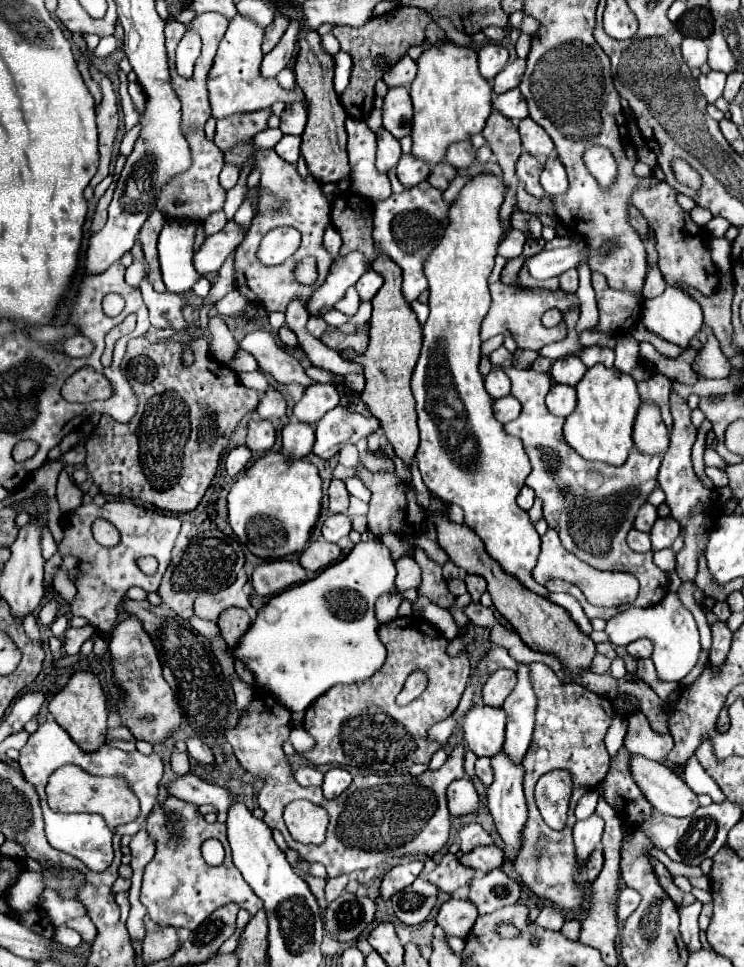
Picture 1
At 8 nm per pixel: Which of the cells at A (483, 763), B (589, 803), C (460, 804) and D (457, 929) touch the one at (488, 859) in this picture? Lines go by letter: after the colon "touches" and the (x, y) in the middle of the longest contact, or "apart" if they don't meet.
A: apart
B: apart
C: apart
D: apart

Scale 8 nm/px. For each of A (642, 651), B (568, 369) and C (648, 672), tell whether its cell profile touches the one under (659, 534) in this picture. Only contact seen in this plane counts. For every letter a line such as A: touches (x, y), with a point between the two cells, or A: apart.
A: apart
B: apart
C: apart

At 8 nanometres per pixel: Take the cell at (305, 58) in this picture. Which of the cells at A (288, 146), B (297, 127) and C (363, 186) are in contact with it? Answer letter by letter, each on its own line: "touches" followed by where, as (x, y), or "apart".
A: touches (300, 145)
B: touches (307, 119)
C: touches (347, 147)

